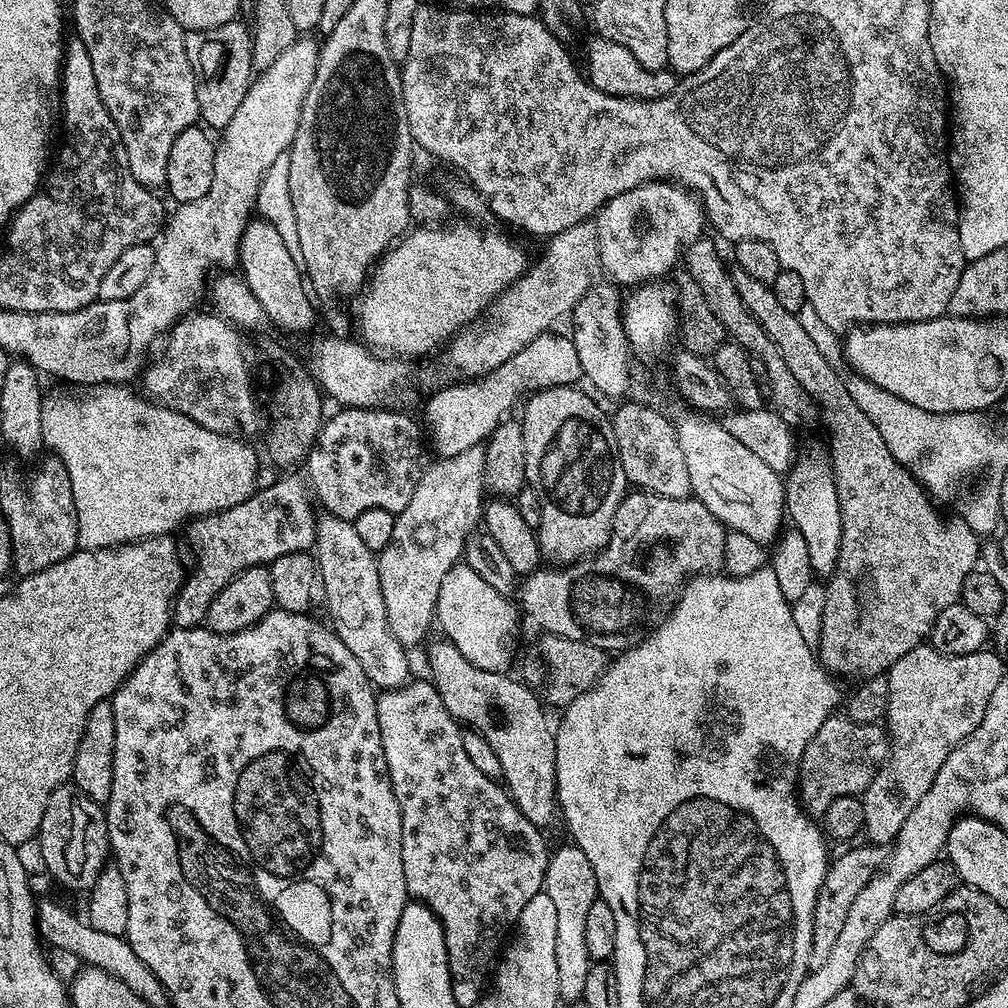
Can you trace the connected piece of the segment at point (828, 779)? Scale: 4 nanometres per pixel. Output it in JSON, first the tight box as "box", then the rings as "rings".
{"box":[800,714,890,818],"rings":[[[844,714],[828,716],[806,744],[800,763],[800,806],[813,818],[823,818],[830,802],[843,796],[860,796],[888,756],[890,741],[880,724],[855,723]]]}

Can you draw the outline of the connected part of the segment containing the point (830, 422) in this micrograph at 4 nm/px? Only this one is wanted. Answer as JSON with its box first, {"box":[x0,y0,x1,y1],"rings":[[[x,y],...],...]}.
{"box":[732,270,982,678],"rings":[[[736,270],[732,272],[732,281],[738,290],[738,298],[742,298],[748,313],[758,321],[762,326],[762,330],[766,330],[766,334],[770,334],[770,342],[774,342],[774,346],[778,346],[782,359],[786,362],[787,368],[790,369],[790,374],[794,374],[798,386],[802,386],[802,390],[806,390],[806,394],[810,394],[810,398],[816,403],[819,419],[822,421],[822,424],[824,420],[825,426],[828,427],[828,436],[832,439],[830,455],[832,458],[832,473],[836,479],[836,489],[838,490],[840,513],[842,514],[842,538],[840,539],[836,569],[832,571],[831,576],[827,577],[826,580],[825,610],[822,611],[822,630],[818,643],[820,665],[837,678],[844,678],[844,676],[856,676],[855,678],[883,676],[894,662],[898,662],[898,658],[902,658],[902,654],[921,647],[931,637],[932,627],[938,618],[938,614],[942,614],[942,610],[946,610],[946,606],[957,603],[961,599],[960,591],[962,590],[963,582],[972,571],[978,568],[980,549],[982,547],[981,537],[977,536],[974,530],[970,530],[970,526],[963,519],[960,519],[961,521],[943,520],[940,517],[939,510],[932,505],[934,503],[933,497],[929,495],[924,485],[920,483],[919,479],[909,469],[893,458],[890,454],[890,446],[886,446],[886,442],[882,442],[882,434],[878,434],[878,426],[874,426],[874,422],[870,422],[870,418],[866,418],[862,406],[858,406],[858,402],[854,402],[854,398],[850,398],[850,390],[845,377],[840,377],[832,369],[835,368],[833,361],[826,359],[822,354],[822,350],[818,350],[818,346],[814,346],[814,338],[810,338],[810,334],[806,334],[806,330],[802,330],[802,322],[799,315],[784,309],[778,303],[778,298],[774,298],[771,287],[758,282],[758,278],[750,278],[750,274]]]}

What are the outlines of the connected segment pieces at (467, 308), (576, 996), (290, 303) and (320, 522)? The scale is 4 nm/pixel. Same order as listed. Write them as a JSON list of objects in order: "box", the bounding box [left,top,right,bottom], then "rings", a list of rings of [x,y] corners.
[{"box":[358,223,530,358],"rings":[[[464,223],[468,224],[413,227],[380,257],[358,300],[359,339],[369,349],[380,354],[391,354],[396,358],[424,356],[435,344],[440,344],[443,340],[451,341],[461,328],[479,321],[497,295],[524,275],[530,259],[528,260],[522,245],[515,244],[510,237],[503,236],[500,232],[483,232],[472,225],[475,223]]]},{"box":[543,842,598,1001],"rings":[[[567,842],[548,857],[548,868],[544,871],[543,891],[548,892],[552,912],[556,921],[550,927],[550,960],[554,965],[554,992],[564,1000],[583,1001],[586,990],[586,974],[590,963],[586,954],[586,913],[598,898],[594,866],[586,858],[584,849]]]},{"box":[238,218,316,332],"rings":[[[262,218],[249,219],[242,234],[238,268],[273,325],[276,323],[284,332],[308,332],[315,326],[316,308],[312,305],[313,297],[306,287],[301,265],[294,262],[290,250],[286,250],[286,242],[282,242],[270,222]]]},{"box":[314,514,409,690],"rings":[[[324,514],[316,521],[314,555],[330,627],[342,642],[346,642],[346,650],[358,658],[358,666],[366,670],[368,681],[380,690],[407,684],[409,653],[396,641],[394,634],[390,634],[382,586],[378,582],[377,553],[360,541],[353,521]]]}]

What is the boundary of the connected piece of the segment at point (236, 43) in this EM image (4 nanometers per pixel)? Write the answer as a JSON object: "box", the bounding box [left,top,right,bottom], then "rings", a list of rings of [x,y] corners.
{"box":[184,19,254,130],"rings":[[[234,19],[216,29],[184,33],[186,58],[190,58],[196,79],[200,120],[209,129],[223,130],[228,125],[254,79],[252,34],[247,23],[240,23],[239,19]]]}

